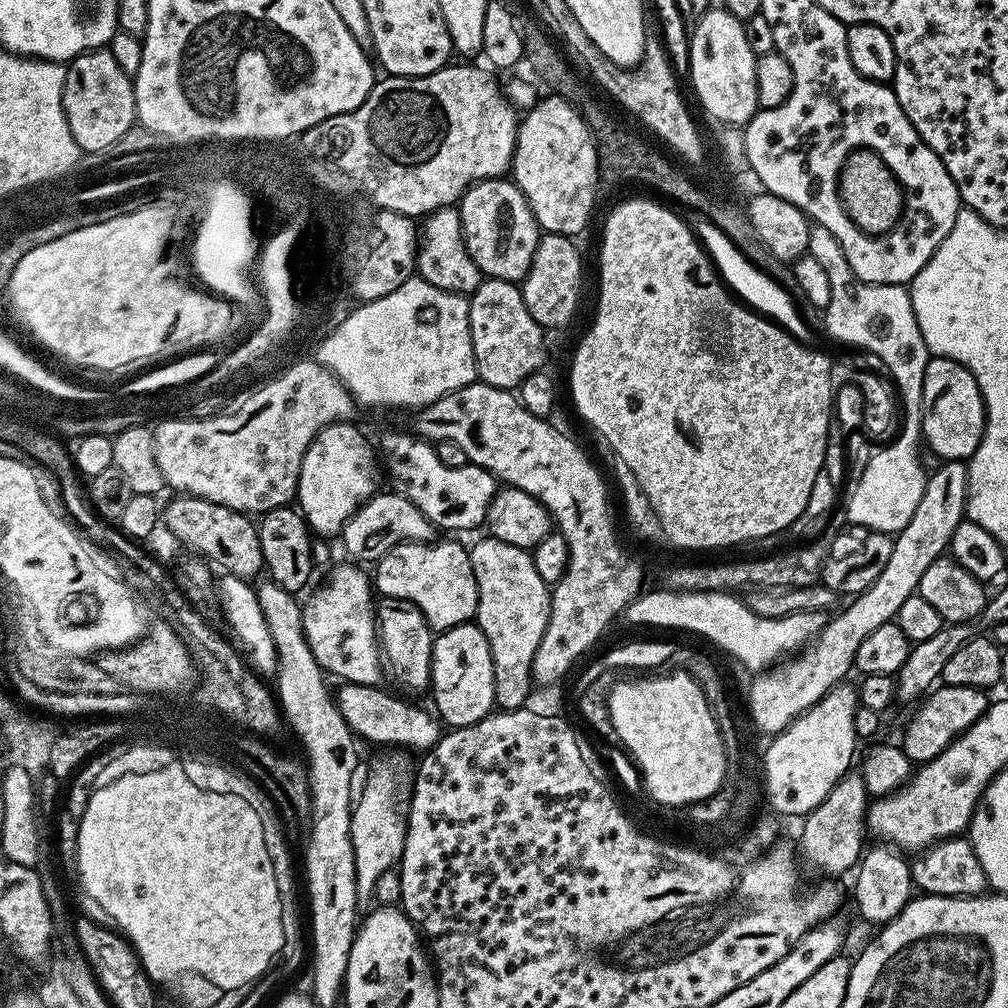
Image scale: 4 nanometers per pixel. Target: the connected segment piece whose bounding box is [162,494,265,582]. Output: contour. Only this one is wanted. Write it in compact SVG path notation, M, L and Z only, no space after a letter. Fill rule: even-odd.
M176 494L173 497L168 508L166 504L163 509L162 524L168 527L169 534L178 543L196 552L205 552L213 565L221 564L225 573L249 582L255 581L255 576L265 571L262 546L258 542L258 527L251 515L197 496Z

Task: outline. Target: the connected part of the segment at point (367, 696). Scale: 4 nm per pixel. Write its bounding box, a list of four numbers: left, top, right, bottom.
[334,682,442,750]

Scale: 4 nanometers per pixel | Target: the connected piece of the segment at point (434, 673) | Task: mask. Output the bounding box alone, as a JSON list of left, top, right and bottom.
[431,624,496,729]

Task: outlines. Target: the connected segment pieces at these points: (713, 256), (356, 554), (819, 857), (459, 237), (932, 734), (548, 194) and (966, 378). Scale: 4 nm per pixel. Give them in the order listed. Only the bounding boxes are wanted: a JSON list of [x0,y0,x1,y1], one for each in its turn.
[[698,222,809,342],[342,491,434,562],[798,771,870,878],[416,207,482,294],[902,686,990,762],[510,94,601,238],[922,359,986,461]]

